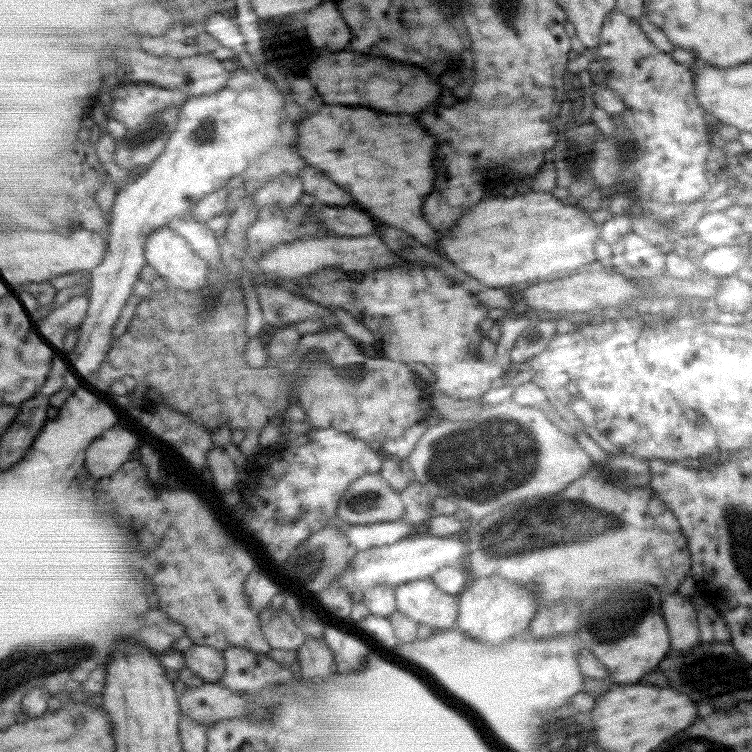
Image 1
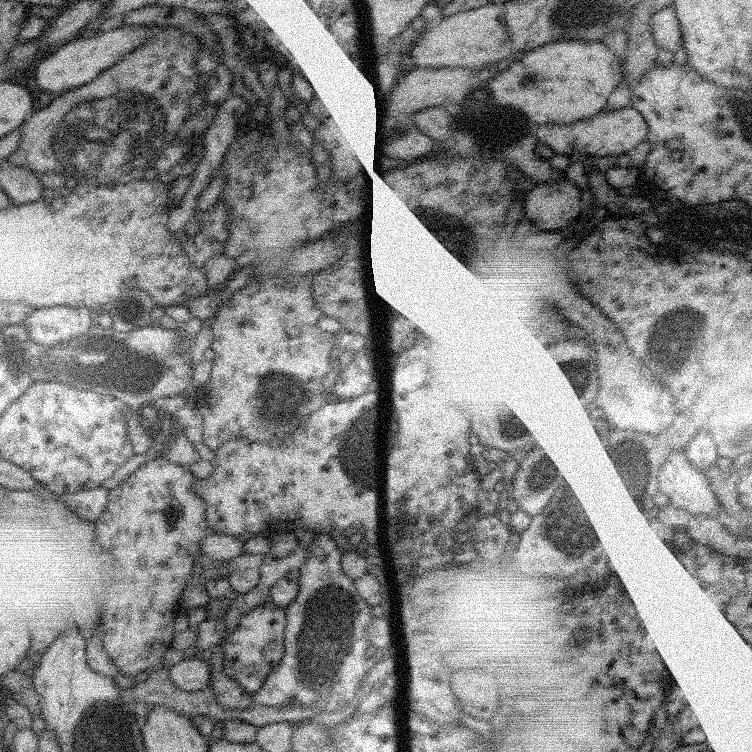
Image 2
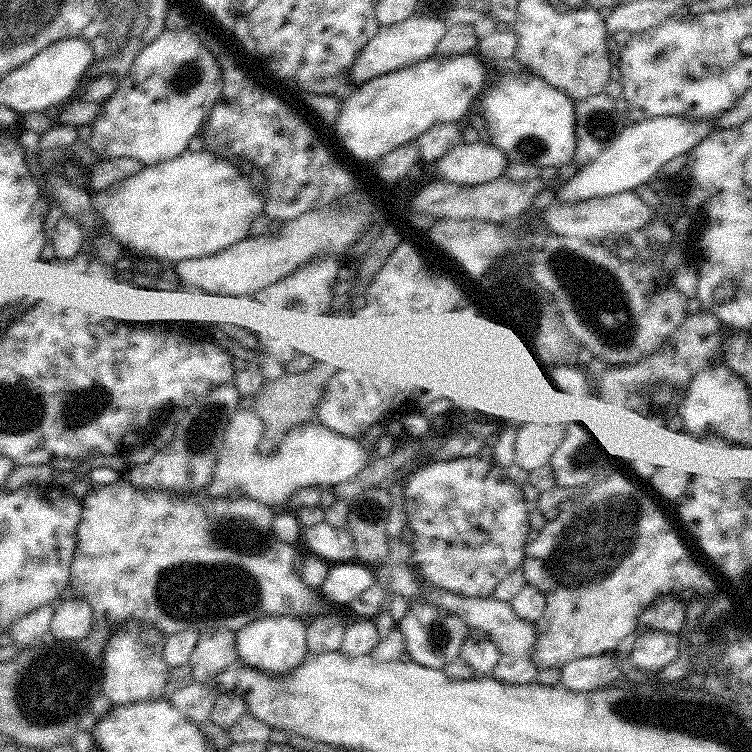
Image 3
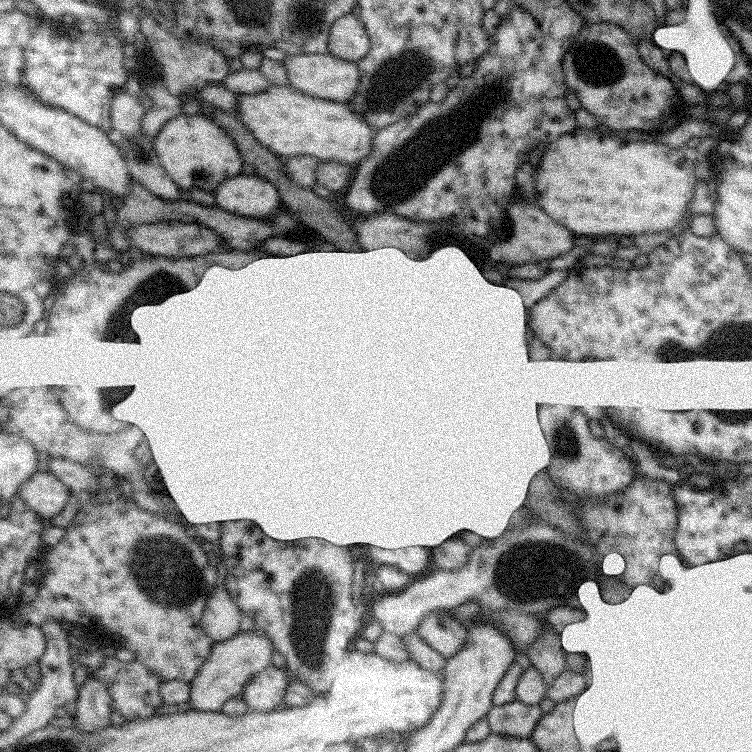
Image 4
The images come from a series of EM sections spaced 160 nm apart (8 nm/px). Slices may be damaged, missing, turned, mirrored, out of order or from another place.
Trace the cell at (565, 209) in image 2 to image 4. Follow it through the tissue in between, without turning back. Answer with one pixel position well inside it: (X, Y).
(252, 196)

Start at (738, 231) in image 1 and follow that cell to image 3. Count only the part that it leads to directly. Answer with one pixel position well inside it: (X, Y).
(69, 236)

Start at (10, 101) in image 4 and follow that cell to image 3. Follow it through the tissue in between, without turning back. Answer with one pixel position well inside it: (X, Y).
(641, 147)

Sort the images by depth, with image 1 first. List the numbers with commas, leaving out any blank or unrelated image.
1, 3, 4, 2

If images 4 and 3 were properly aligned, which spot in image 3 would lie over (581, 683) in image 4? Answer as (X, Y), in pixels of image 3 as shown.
(176, 699)

